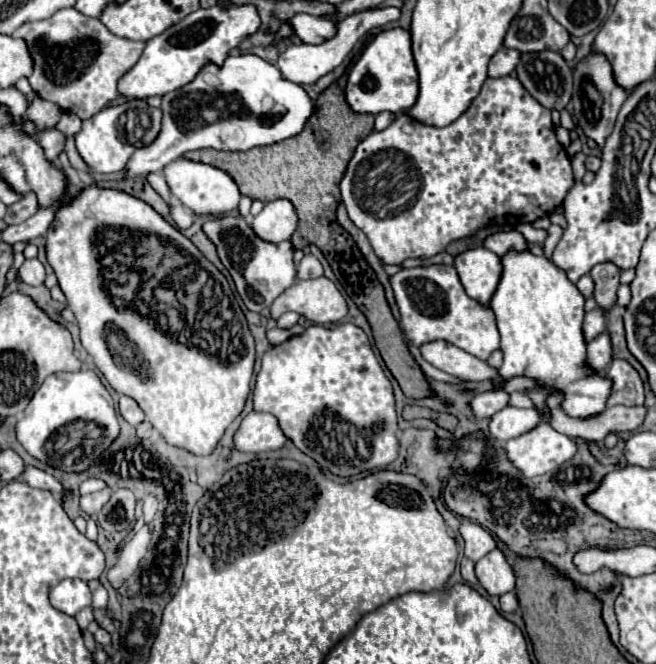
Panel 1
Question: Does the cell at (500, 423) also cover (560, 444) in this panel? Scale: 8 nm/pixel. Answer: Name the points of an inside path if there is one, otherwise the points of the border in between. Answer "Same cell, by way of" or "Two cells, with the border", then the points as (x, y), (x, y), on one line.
Two cells, with the border (502, 445), (513, 438), (517, 438), (517, 436), (521, 436), (521, 434), (525, 434), (525, 432), (529, 432), (529, 430), (532, 430), (542, 421)

